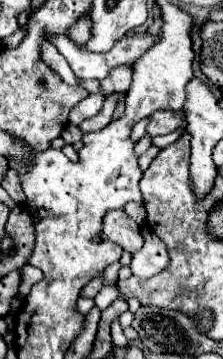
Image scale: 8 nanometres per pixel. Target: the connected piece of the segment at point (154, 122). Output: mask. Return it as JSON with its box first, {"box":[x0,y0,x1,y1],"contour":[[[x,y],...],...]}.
{"box":[148,111,184,137],"contour":[[[156,111],[150,121],[148,121],[148,135],[156,137],[156,135],[166,135],[172,133],[176,129],[182,129],[184,125],[184,113],[182,111]]]}

